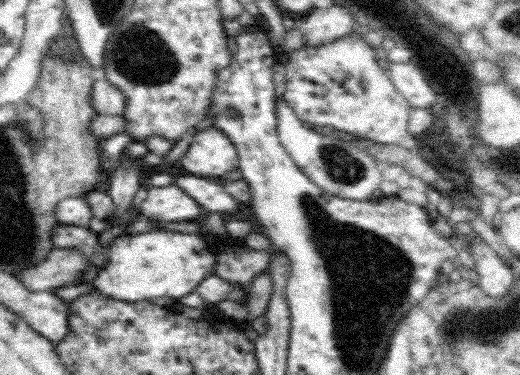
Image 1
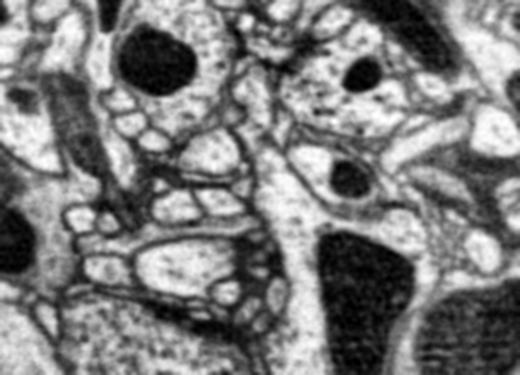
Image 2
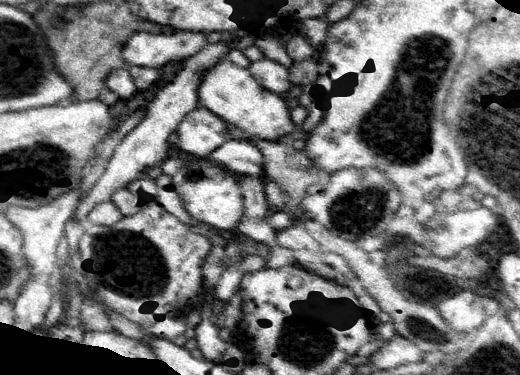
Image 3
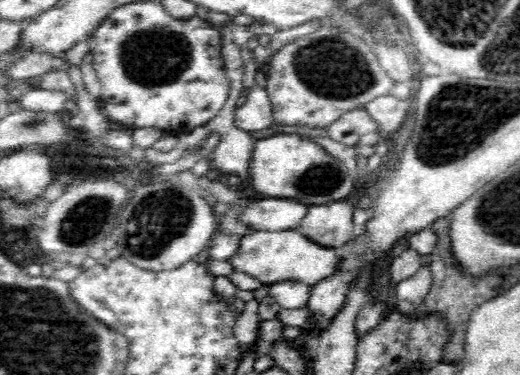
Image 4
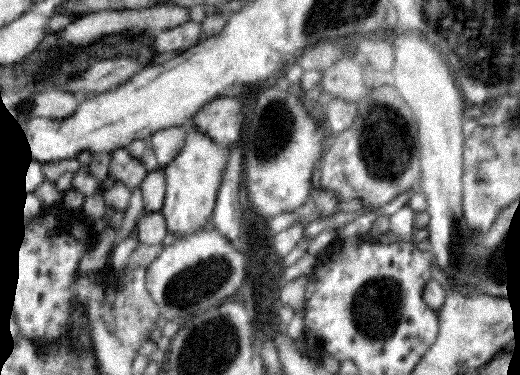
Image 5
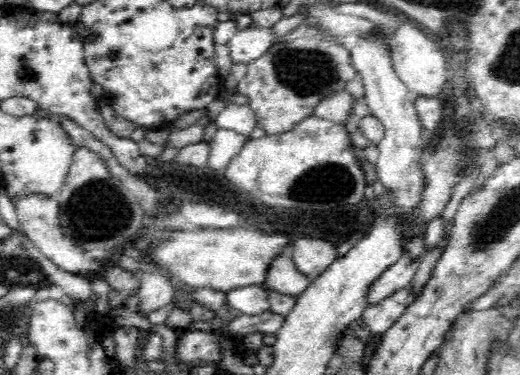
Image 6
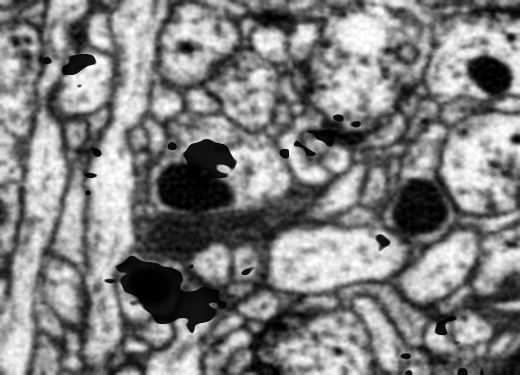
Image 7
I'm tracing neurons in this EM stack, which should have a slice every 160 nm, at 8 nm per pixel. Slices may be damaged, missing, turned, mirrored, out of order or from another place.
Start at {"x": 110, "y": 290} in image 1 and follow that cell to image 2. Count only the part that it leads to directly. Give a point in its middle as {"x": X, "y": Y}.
{"x": 186, "y": 269}

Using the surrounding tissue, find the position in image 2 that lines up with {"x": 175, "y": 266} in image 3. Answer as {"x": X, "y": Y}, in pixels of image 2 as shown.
{"x": 214, "y": 82}

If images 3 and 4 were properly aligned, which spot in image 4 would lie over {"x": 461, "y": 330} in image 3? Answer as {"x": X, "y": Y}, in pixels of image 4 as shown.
{"x": 17, "y": 136}

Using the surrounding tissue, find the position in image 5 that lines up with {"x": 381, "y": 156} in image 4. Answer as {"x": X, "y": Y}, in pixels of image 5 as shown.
{"x": 308, "y": 71}

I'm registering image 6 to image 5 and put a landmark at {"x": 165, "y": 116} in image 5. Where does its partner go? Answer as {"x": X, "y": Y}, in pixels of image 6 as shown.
{"x": 317, "y": 291}

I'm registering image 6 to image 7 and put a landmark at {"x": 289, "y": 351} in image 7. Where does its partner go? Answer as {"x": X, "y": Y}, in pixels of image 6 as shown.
{"x": 230, "y": 351}

